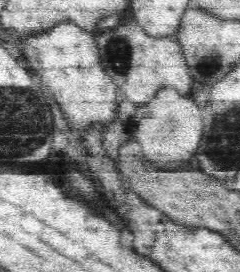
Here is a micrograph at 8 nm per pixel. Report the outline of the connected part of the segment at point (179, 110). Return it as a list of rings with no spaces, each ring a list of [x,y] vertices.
[[[163,87],[155,93],[151,101],[144,104],[137,104],[136,111],[129,125],[130,134],[142,145],[144,156],[148,161],[153,162],[160,169],[181,169],[180,162],[185,162],[195,153],[203,137],[203,111],[197,109],[195,102],[188,96],[177,93],[173,87]]]

